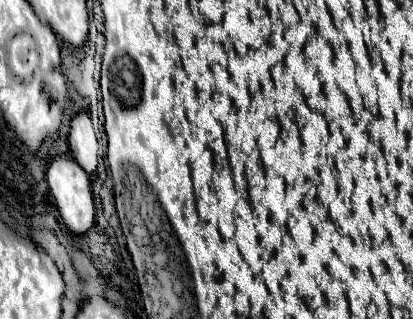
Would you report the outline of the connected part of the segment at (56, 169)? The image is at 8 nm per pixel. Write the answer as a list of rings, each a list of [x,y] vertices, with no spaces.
[[[54,157],[50,161],[50,165],[48,165],[46,177],[48,177],[50,193],[52,193],[54,201],[56,201],[56,207],[60,211],[60,217],[62,217],[66,229],[70,233],[74,233],[74,235],[86,233],[94,225],[94,213],[96,213],[92,191],[90,191],[90,177],[86,175],[86,171],[74,159]]]

